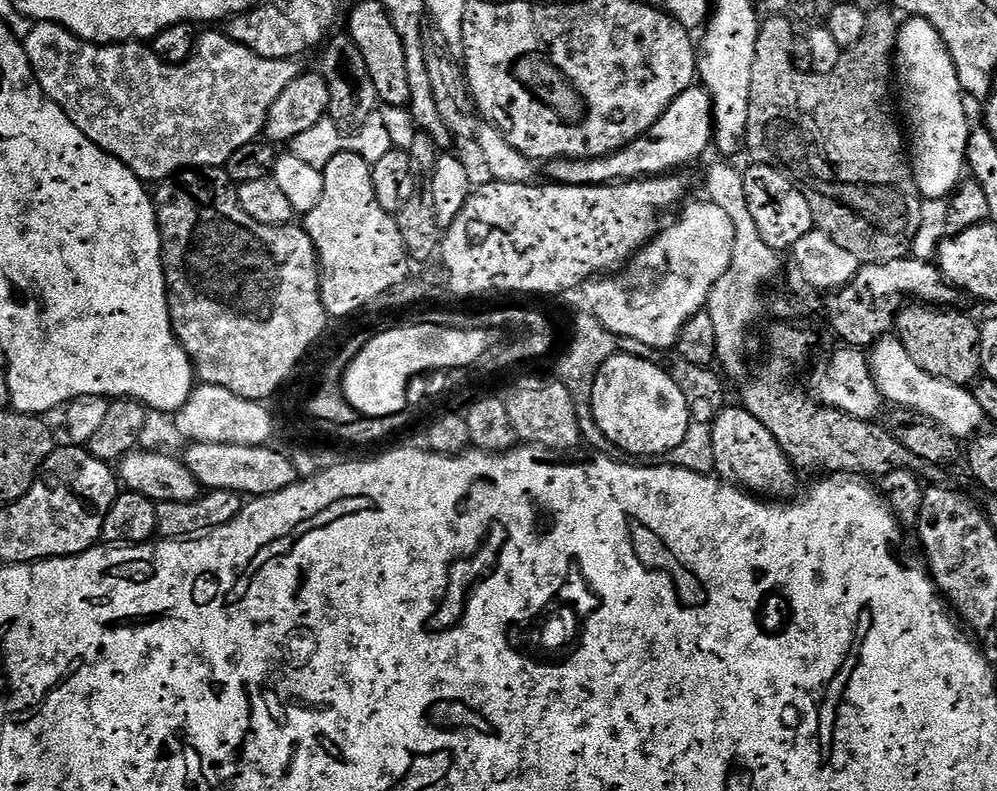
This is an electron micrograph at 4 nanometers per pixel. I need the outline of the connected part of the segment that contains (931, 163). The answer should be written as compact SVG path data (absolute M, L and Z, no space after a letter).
M921 16L905 21L899 25L894 53L898 108L904 111L903 123L910 137L910 163L920 195L925 201L943 201L956 191L956 185L962 180L960 171L963 173L966 168L970 131L968 112L964 109L966 93L958 82L958 70L938 30Z

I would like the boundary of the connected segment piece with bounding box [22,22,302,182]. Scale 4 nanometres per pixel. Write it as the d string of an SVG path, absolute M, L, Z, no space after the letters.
M33 23L30 34L22 43L28 55L28 61L32 64L32 72L36 75L36 80L42 86L44 93L68 115L70 122L74 122L74 126L78 126L78 130L82 130L82 134L86 134L86 138L90 138L90 142L94 142L106 154L121 160L138 179L145 182L166 180L178 172L193 168L218 168L227 165L230 154L234 154L234 150L238 150L238 146L246 146L263 133L264 123L270 114L270 106L274 106L274 102L278 102L278 94L282 94L282 90L286 90L286 86L290 82L294 82L294 78L298 78L302 71L299 59L262 58L251 52L246 46L234 43L223 31L208 32L205 36L203 33L196 41L196 52L185 64L162 62L162 58L158 58L158 54L154 54L151 47L144 42L89 44L87 40L75 36L68 28L63 28L61 24Z

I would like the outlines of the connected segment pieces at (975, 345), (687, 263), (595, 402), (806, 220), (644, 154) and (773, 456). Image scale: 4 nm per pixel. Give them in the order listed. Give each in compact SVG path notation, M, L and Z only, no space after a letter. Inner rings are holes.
M919 302L900 309L894 325L906 354L914 358L914 366L922 366L926 374L955 384L971 385L981 375L980 324L956 310L941 310Z
M707 198L687 204L679 209L680 220L665 232L657 231L623 270L583 285L587 311L605 332L642 342L650 350L671 349L688 319L707 305L708 295L726 274L734 254L734 222L722 206Z
M621 352L614 354L605 357L593 377L592 414L599 430L614 445L634 455L631 457L665 455L682 442L689 428L689 410L685 395L674 382L671 373L650 362L651 359Z
M753 163L751 167L749 172L743 173L750 218L754 218L754 226L758 234L762 234L762 242L766 242L766 246L777 250L791 250L798 238L802 238L814 228L808 197L779 168L757 163Z
M693 86L680 96L672 99L672 105L660 115L652 128L637 140L632 140L615 152L590 158L571 160L558 158L543 165L549 181L566 186L594 186L595 184L615 184L626 180L638 180L649 176L663 176L680 170L683 164L692 164L703 154L714 140L712 122L712 99L703 87Z
M726 406L712 422L714 472L721 481L751 492L760 498L788 498L797 491L797 469L786 453L774 442L774 434L742 406ZM793 491L793 492L792 492ZM792 492L792 493L791 493Z

